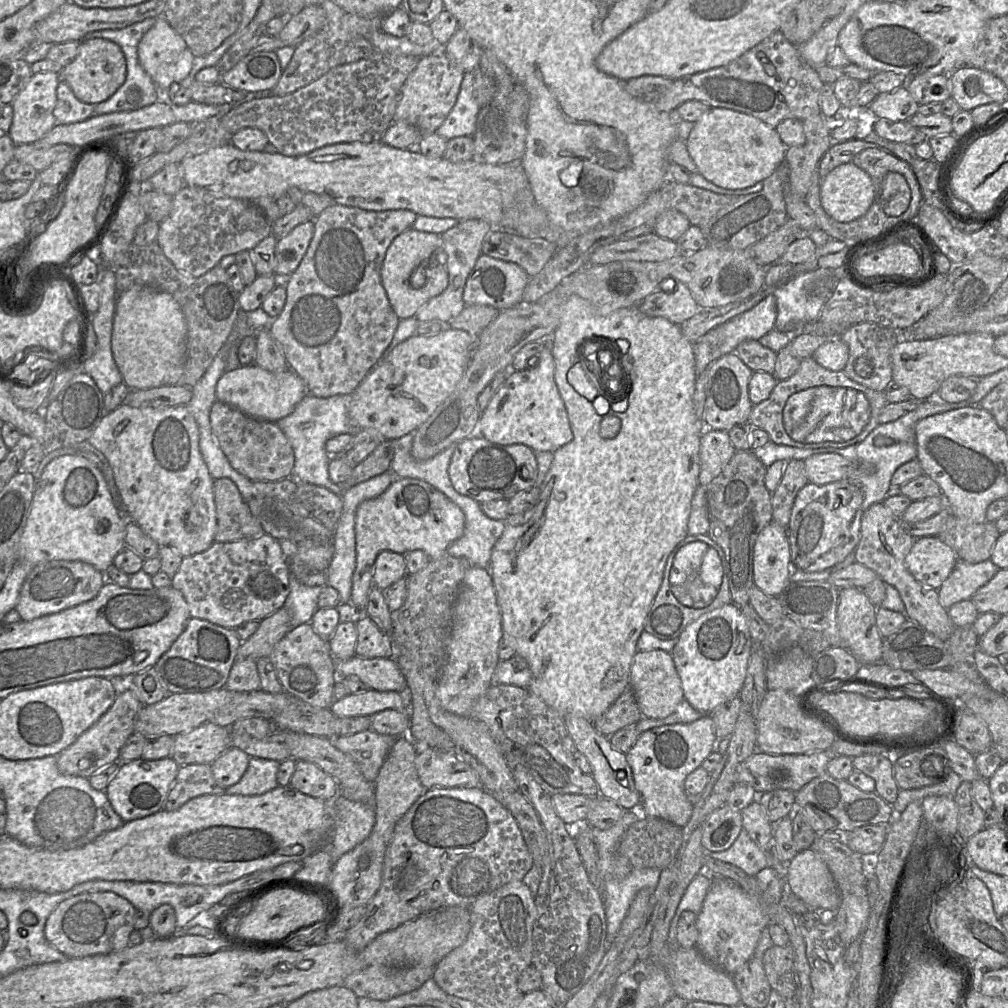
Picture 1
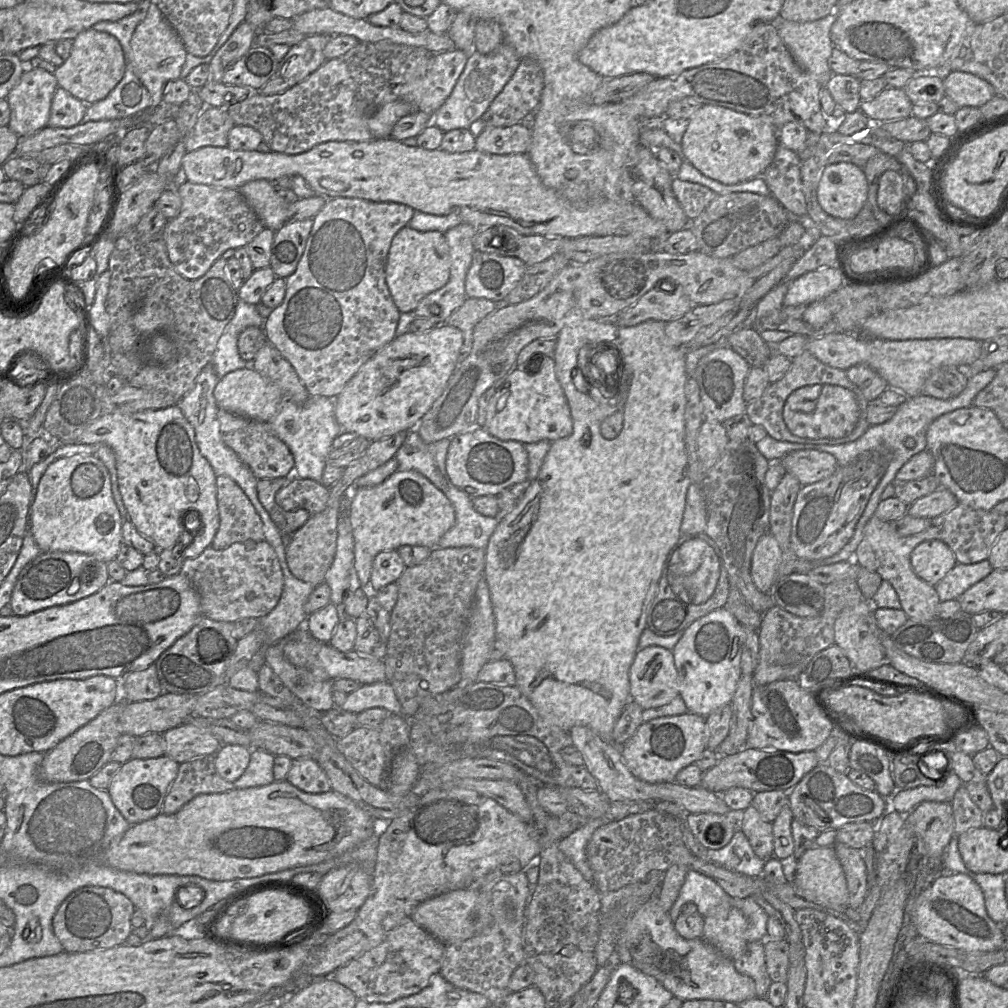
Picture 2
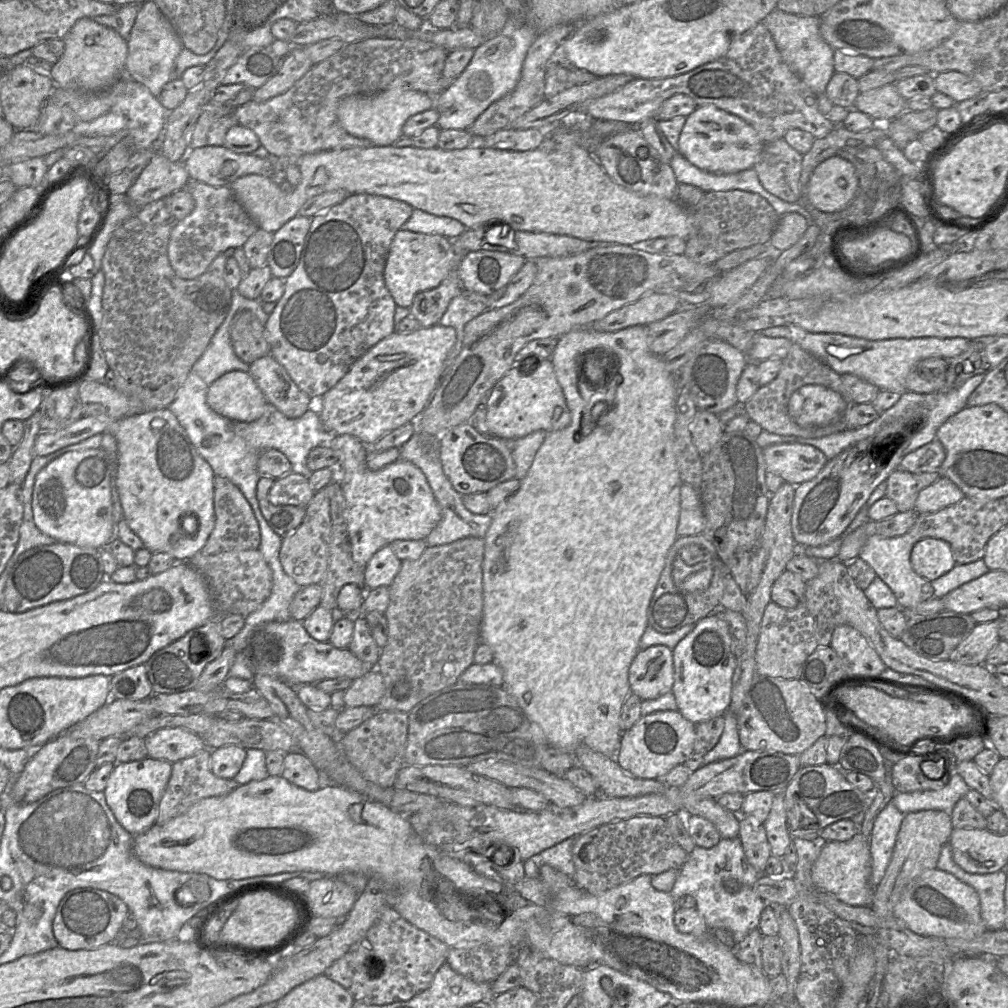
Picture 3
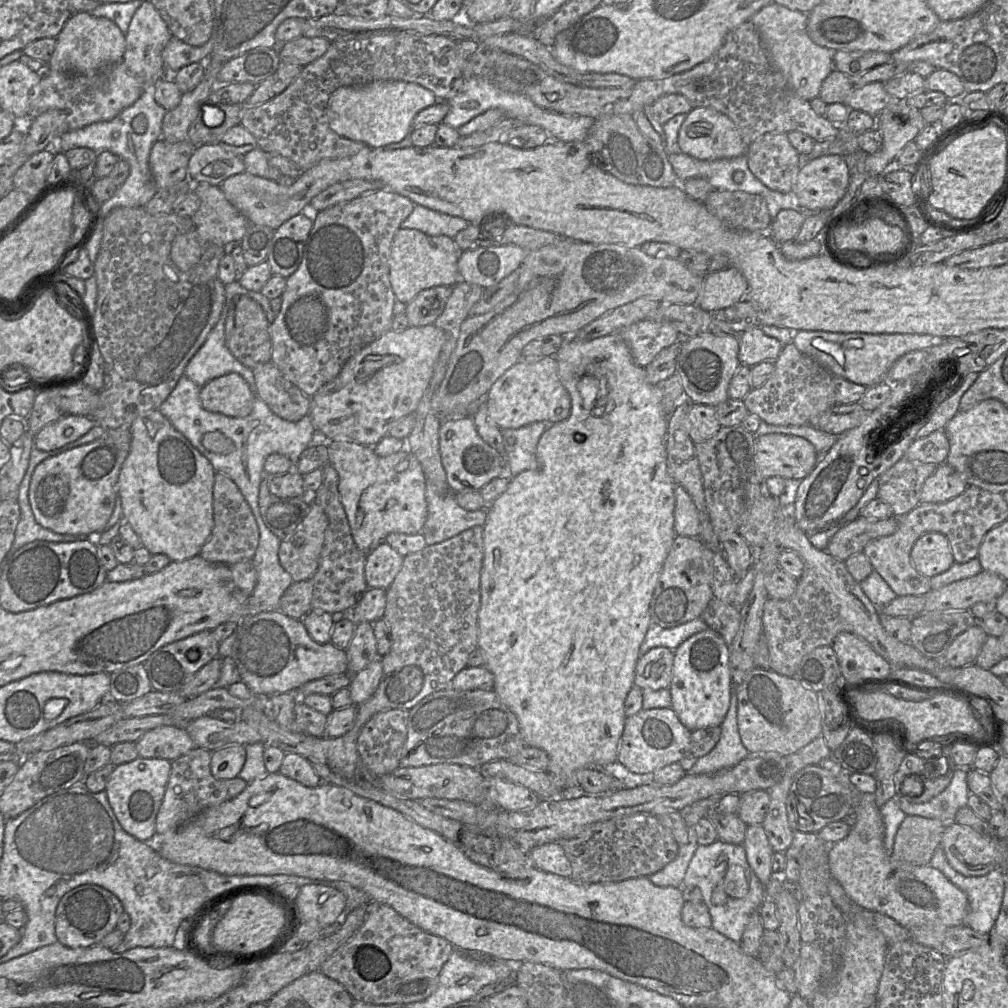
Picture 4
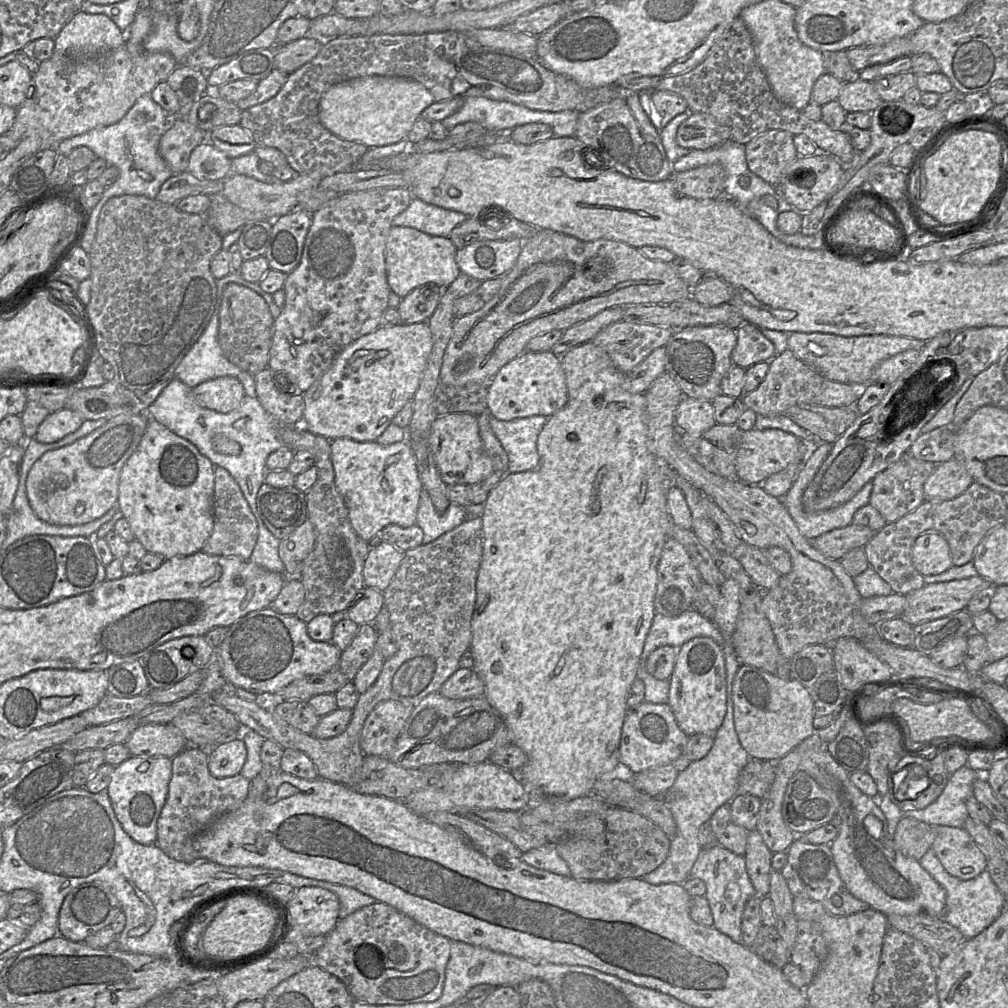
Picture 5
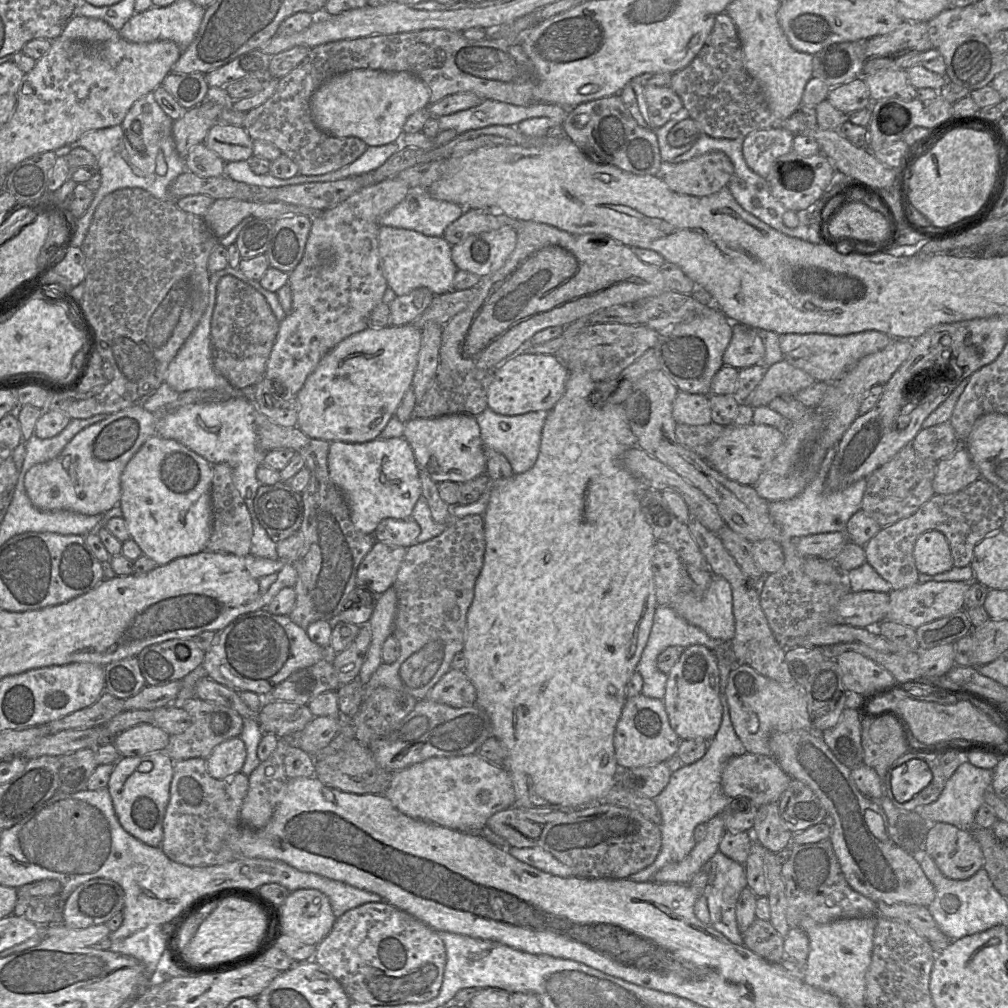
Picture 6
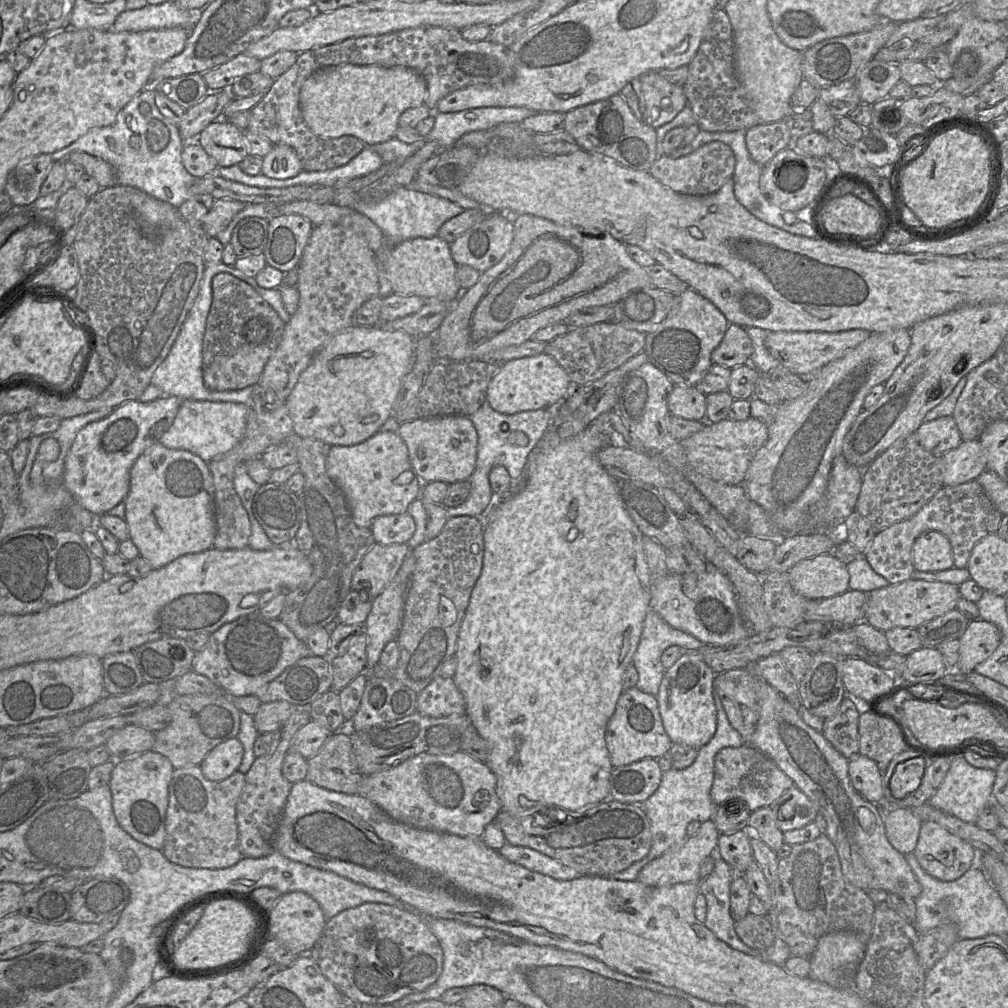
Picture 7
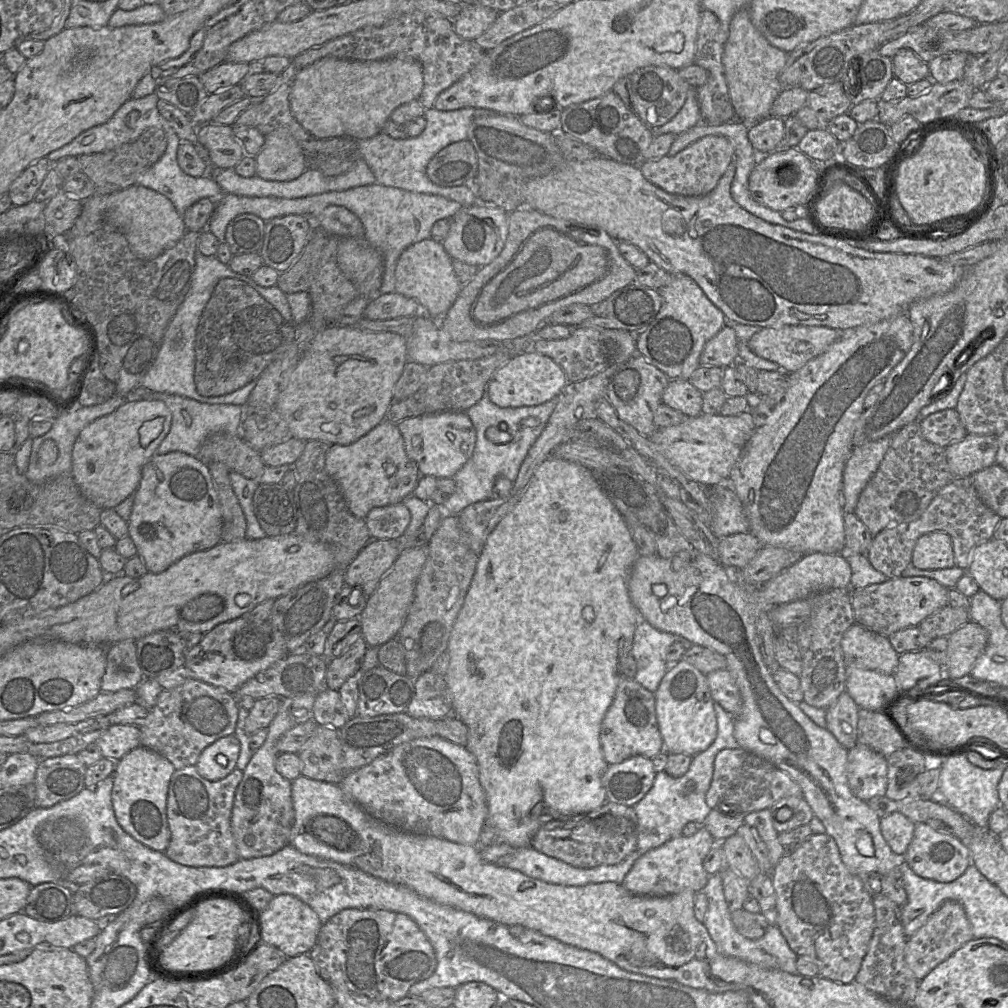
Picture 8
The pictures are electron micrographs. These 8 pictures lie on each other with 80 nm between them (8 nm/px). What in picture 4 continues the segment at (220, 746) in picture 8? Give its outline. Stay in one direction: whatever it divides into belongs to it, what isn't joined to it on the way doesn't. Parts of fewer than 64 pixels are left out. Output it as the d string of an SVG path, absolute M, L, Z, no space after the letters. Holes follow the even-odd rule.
M231 744L212 751L211 773L217 779L232 779L239 775L246 760L246 748Z

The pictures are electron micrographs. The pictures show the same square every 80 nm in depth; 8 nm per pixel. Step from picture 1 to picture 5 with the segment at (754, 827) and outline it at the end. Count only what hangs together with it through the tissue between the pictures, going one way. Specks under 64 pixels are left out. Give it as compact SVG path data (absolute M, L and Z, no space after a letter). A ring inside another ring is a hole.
M757 830L750 831L744 857L746 871L757 896L768 896L772 855L773 853L765 845L760 833Z

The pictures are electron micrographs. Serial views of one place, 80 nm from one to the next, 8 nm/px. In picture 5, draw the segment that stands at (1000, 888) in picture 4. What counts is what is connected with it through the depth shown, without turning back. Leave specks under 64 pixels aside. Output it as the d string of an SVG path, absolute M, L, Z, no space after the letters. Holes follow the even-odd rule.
M931 848L918 861L946 891L946 905L942 918L959 929L966 939L979 935L1004 909L1005 898L987 870L972 879L957 878L944 869Z

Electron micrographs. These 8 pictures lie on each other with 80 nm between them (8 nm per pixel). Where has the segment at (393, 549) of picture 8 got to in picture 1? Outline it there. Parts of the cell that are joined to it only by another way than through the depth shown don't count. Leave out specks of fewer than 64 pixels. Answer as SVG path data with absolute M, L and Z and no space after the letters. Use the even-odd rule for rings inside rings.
M382 551L375 560L373 584L384 591L406 577L407 574L404 555L392 551Z

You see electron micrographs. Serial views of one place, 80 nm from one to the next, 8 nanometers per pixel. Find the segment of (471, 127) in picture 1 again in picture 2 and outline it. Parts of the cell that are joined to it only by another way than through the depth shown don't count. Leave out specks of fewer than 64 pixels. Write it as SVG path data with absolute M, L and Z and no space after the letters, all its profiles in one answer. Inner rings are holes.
M505 42L492 53L481 54L473 49L456 82L450 96L443 105L432 114L432 124L443 133L454 129L470 129L472 124L481 119L494 99L510 81L520 64L521 58L515 49Z

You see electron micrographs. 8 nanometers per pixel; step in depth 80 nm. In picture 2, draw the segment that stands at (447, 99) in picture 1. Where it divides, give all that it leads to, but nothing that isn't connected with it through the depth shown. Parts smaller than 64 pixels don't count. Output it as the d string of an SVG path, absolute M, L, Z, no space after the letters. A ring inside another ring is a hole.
M454 49L452 51L433 54L430 58L425 74L411 85L411 91L402 100L414 106L415 111L432 115L450 96L457 80L464 71L469 53Z

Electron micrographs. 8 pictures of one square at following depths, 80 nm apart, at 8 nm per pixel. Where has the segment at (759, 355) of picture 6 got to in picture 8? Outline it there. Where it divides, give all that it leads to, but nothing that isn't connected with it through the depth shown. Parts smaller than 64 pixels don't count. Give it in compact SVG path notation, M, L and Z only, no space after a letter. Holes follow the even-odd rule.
M724 326L704 346L700 355L700 366L715 366L722 369L738 361L738 339L735 330Z

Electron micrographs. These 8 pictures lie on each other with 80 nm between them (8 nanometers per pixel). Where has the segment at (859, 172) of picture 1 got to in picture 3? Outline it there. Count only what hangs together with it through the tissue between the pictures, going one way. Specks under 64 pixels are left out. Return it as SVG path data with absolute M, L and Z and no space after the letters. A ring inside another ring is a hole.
M832 156L813 171L806 189L810 205L822 212L843 210L855 197L859 180L853 164Z

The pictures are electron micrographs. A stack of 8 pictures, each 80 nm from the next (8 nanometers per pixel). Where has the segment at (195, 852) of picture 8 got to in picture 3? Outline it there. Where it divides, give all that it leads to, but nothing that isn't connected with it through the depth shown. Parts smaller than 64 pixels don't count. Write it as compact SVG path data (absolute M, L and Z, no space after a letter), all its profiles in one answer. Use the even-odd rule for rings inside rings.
M204 748L188 758L172 763L172 773L159 804L156 823L164 824L184 813L197 801L226 795L238 786L234 779L223 779L214 775L211 770L211 750Z

